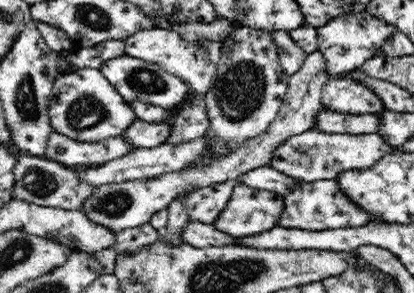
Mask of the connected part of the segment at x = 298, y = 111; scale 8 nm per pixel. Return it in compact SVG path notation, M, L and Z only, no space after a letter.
M318 49L307 54L302 67L289 76L287 92L278 115L264 133L249 138L236 151L232 151L224 157L218 157L210 165L204 165L204 167L186 167L180 171L160 174L158 177L99 185L88 196L88 199L84 200L78 210L84 213L90 221L118 233L118 231L148 224L154 213L166 210L168 204L181 193L192 193L198 188L236 180L239 175L247 171L269 166L272 153L284 143L285 139L293 135L300 135L304 131L315 130L315 119L322 109L322 88L329 78L330 75L326 71L326 60L323 59L322 52Z

